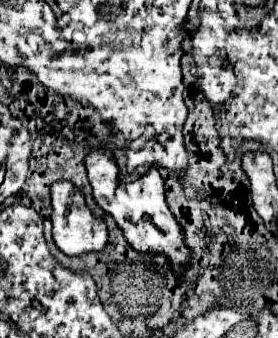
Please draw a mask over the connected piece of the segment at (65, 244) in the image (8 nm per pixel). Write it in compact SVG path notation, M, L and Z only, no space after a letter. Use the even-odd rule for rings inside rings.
M56 181L52 187L52 235L54 235L54 243L58 245L58 249L70 257L78 257L82 253L90 253L90 251L100 251L106 247L108 241L108 231L102 219L94 217L92 211L88 209L84 195L70 183L70 181Z

